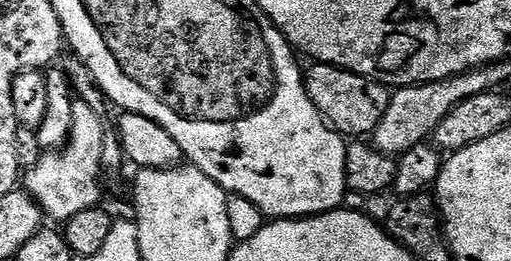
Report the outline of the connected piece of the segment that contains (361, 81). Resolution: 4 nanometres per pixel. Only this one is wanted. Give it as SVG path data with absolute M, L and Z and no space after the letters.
M313 63L310 66L304 70L307 95L338 133L349 139L361 139L379 127L379 119L387 115L390 86L334 65Z

